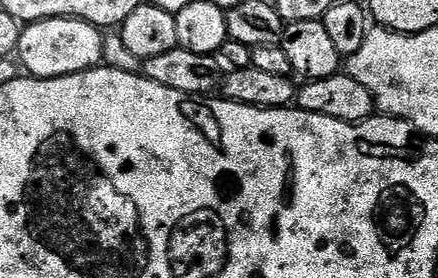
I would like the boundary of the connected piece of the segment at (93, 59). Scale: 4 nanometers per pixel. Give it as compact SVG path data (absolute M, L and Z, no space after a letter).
M41 19L23 26L16 59L21 70L36 79L75 75L102 63L102 36L99 28L83 19Z

